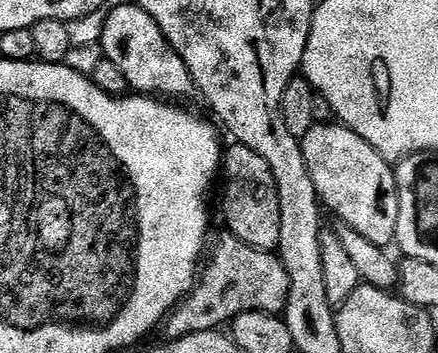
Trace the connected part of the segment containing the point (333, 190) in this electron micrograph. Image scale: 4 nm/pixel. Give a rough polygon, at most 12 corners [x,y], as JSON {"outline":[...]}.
{"outline":[[341,124],[300,141],[323,207],[389,247],[395,167]]}

